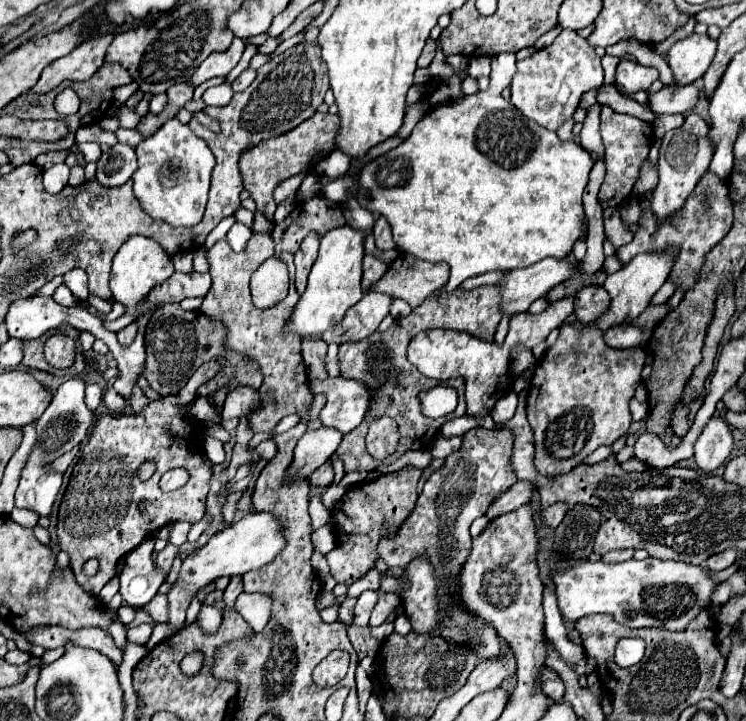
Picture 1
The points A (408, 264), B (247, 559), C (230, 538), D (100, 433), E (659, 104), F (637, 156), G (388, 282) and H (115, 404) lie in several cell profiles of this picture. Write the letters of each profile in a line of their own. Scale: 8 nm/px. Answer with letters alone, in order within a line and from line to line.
A G
B C
D
E
F
H

